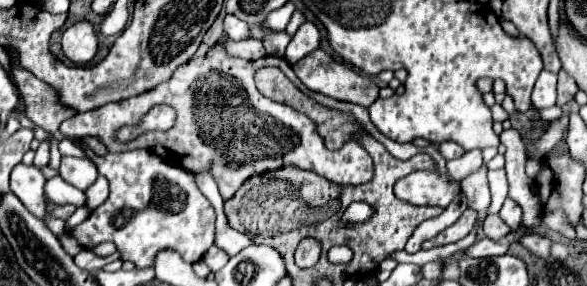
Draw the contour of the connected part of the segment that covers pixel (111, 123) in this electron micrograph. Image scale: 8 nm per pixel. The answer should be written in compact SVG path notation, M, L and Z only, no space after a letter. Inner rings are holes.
M223 41L215 43L207 55L203 57L193 57L185 65L177 67L175 73L171 75L169 81L157 85L155 89L141 93L137 97L117 101L117 103L107 103L105 107L91 109L85 113L77 113L75 117L67 119L61 123L61 133L69 139L93 135L99 137L111 153L115 151L127 151L127 149L147 149L153 151L155 155L163 157L163 161L171 165L181 165L183 169L191 173L199 173L211 165L213 177L217 179L219 191L223 199L233 197L233 193L239 189L239 185L259 173L265 173L269 169L279 169L283 165L297 165L299 169L309 169L315 171L317 175L323 175L325 179L337 183L337 185L359 185L371 181L373 175L373 161L369 153L363 151L361 143L357 139L349 139L341 149L329 151L319 133L315 131L313 121L309 121L305 115L295 113L287 105L275 103L267 97L263 97L255 83L253 75L261 65L277 65L281 71L287 73L287 77L295 83L297 89L307 93L311 99L317 103L337 109L343 113L351 113L359 125L363 125L363 131L373 135L377 141L385 143L387 151L397 157L397 159L411 159L417 153L427 153L435 161L435 169L427 171L417 171L407 177L403 177L394 185L395 195L403 200L413 203L413 205L439 205L447 207L453 199L455 193L461 193L459 181L455 181L445 167L445 159L439 155L437 145L429 145L425 149L419 149L411 143L395 143L389 137L383 137L379 131L375 131L375 125L369 121L369 113L361 105L353 103L343 103L333 97L309 91L293 73L291 65L281 59L281 57L263 57L255 61L247 61L241 57L231 57L225 53ZM155 105L169 105L175 109L177 119L175 125L167 131L145 131L133 141L119 143L117 133L121 127L127 125L139 125L143 115L147 115Z

